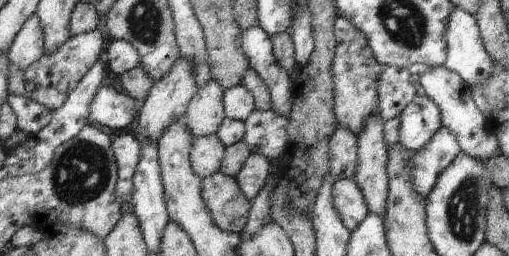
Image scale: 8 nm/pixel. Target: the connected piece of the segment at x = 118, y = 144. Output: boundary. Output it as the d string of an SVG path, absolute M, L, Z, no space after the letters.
M130 134L112 136L112 150L118 167L116 192L127 198L133 191L132 179L141 159L140 143Z

